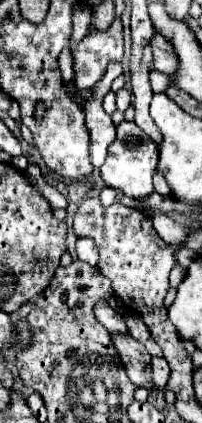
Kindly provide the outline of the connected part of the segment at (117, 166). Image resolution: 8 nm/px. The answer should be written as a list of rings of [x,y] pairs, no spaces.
[[[123,120],[117,126],[117,138],[107,148],[107,158],[101,166],[101,178],[105,186],[123,192],[129,198],[147,198],[153,192],[153,174],[157,168],[157,144],[135,122]]]

